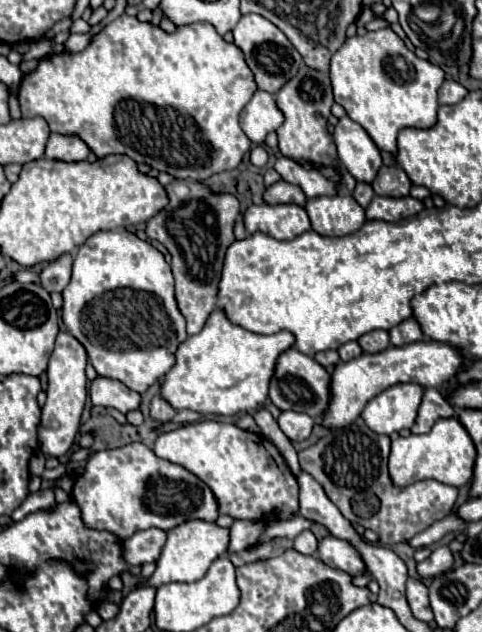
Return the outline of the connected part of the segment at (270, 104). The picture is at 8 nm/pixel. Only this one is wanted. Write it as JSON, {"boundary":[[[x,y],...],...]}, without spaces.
{"boundary":[[[257,89],[241,113],[241,129],[255,145],[263,145],[267,133],[277,131],[283,119],[285,117],[277,107],[275,97],[267,91]]]}

